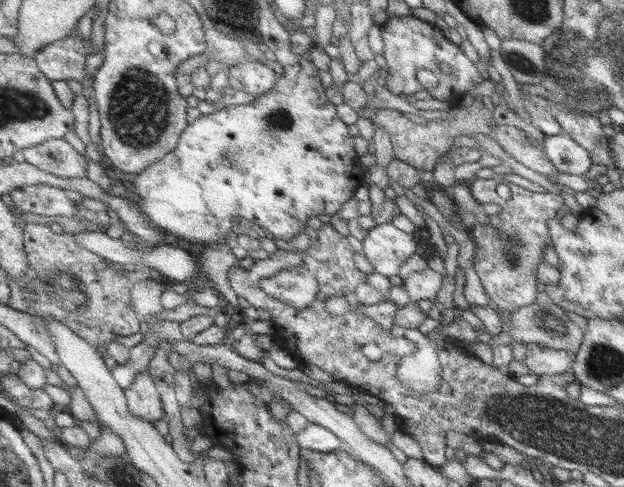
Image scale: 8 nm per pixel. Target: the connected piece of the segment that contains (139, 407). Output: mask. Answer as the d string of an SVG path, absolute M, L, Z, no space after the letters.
M150 370L139 372L135 378L133 386L127 389L129 399L129 409L137 417L145 418L147 421L158 422L165 420L167 410L165 410L164 398L161 397L160 389L157 387L156 378Z

